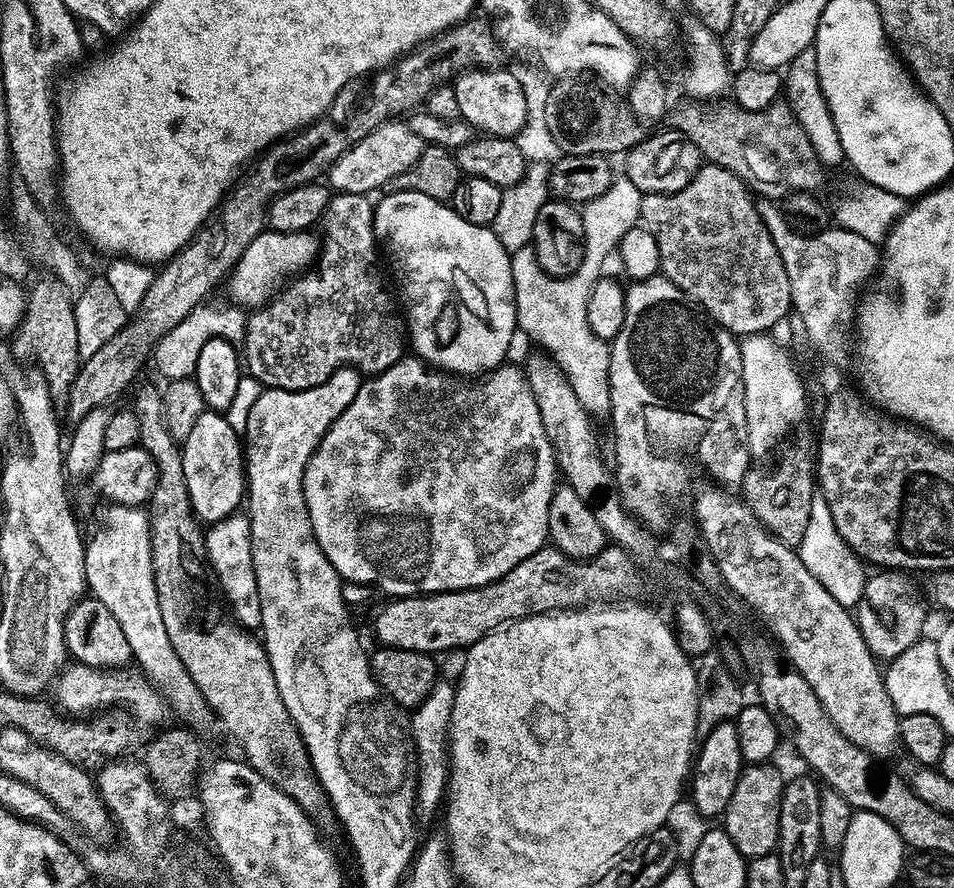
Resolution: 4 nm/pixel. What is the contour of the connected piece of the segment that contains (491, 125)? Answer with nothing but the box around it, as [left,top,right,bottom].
[454,70,528,140]

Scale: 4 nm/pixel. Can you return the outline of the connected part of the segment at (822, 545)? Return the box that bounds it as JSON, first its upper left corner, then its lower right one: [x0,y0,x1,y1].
[798,494,867,609]

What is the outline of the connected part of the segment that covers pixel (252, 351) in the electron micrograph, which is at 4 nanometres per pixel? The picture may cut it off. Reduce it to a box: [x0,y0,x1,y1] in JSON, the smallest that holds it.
[242,194,406,392]

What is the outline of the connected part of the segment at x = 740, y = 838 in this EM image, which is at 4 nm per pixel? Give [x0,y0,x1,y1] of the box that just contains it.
[722,763,786,862]

